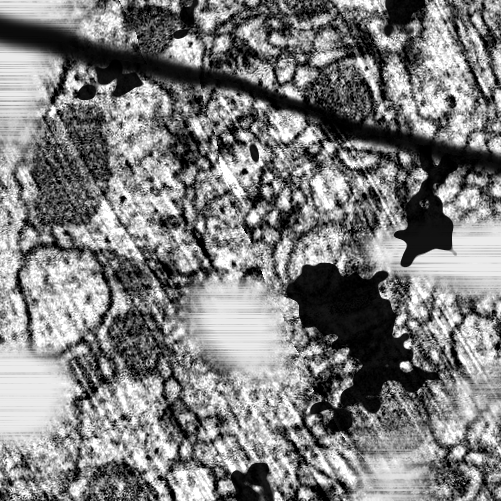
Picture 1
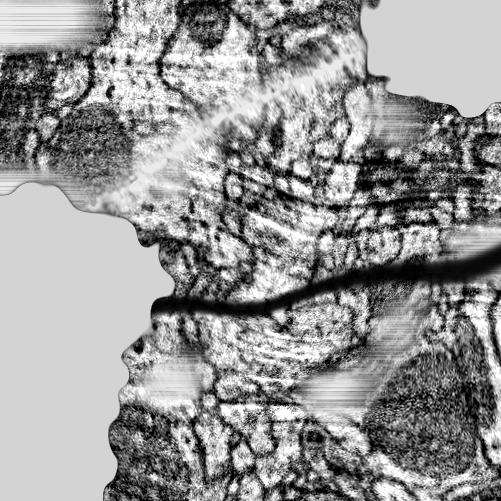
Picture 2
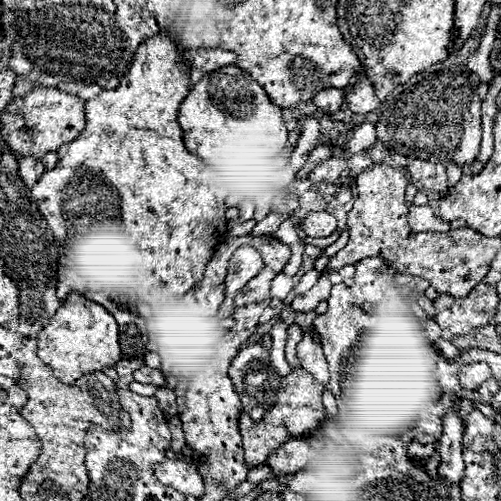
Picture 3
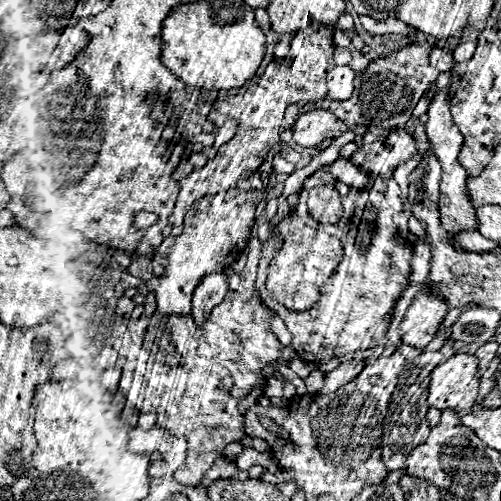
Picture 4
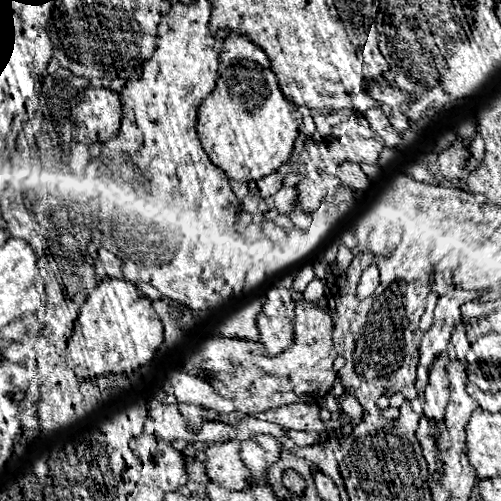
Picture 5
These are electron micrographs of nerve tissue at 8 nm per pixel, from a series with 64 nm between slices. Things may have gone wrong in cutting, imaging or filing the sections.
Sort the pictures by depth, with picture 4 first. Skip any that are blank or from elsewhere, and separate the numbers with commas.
4, 1, 2, 5, 3

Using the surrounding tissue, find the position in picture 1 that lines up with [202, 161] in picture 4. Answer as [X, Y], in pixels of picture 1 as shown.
[200, 162]

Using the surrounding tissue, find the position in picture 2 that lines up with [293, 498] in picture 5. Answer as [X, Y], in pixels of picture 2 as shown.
[317, 453]

